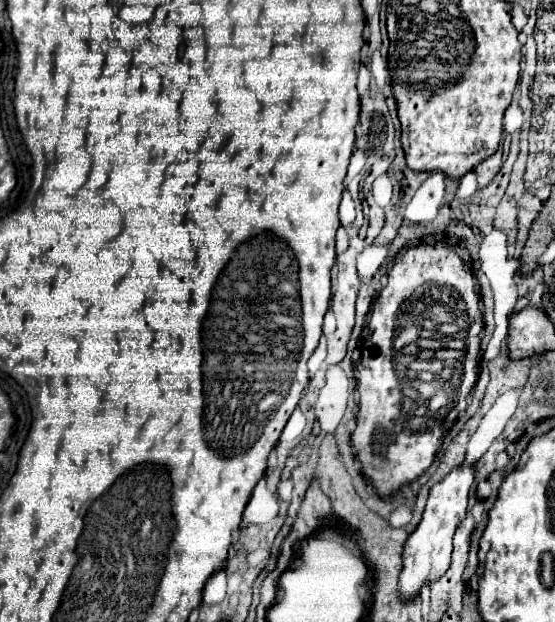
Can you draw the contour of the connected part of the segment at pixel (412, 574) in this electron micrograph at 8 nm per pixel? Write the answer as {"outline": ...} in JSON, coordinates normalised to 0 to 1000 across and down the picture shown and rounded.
{"outline":[[[827,746],[795,775],[777,781],[762,833],[759,833],[755,846],[744,852],[744,859],[733,865],[733,871],[730,871],[726,920],[719,926],[719,952],[723,952],[726,961],[741,961],[744,955],[751,955],[759,949],[762,936],[791,929],[809,913],[813,884],[816,884],[813,868],[816,868],[823,842],[838,833],[841,797],[845,797],[849,778],[856,775],[856,762],[859,762],[856,746],[849,746],[849,749]]]}

